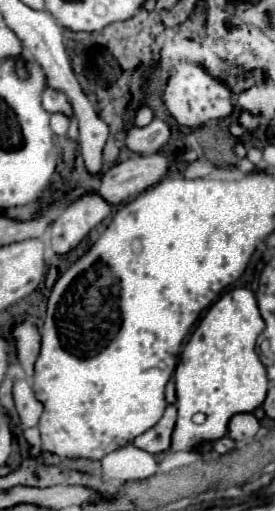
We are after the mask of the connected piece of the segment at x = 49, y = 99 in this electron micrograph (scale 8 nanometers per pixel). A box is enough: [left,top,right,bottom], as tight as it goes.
[42,88,72,116]

